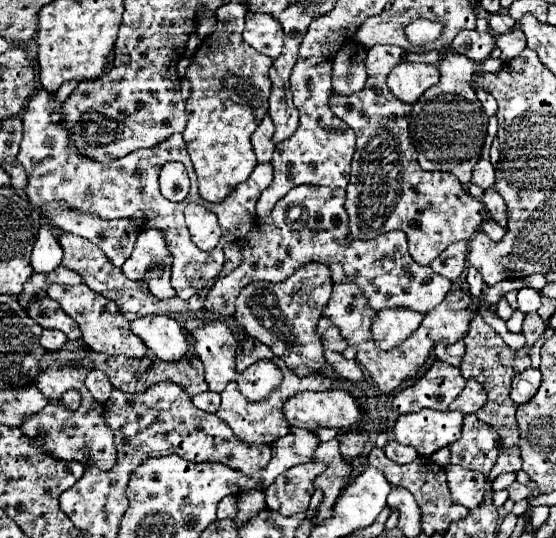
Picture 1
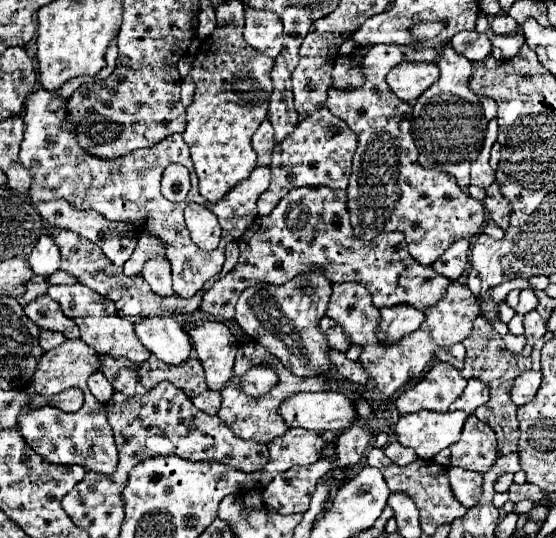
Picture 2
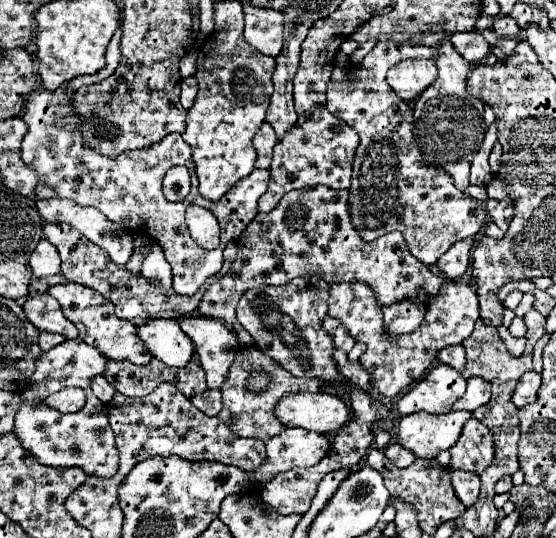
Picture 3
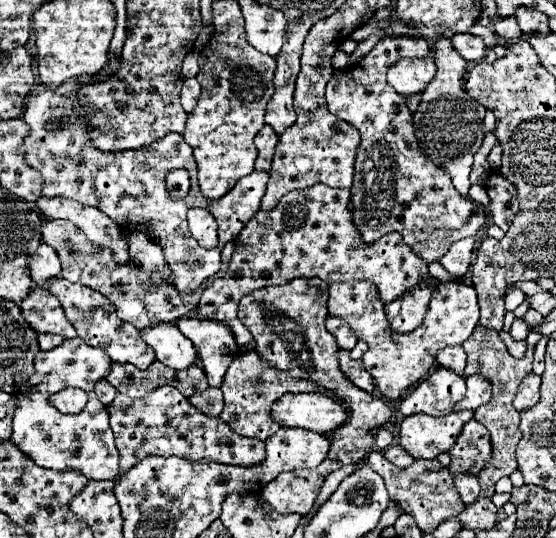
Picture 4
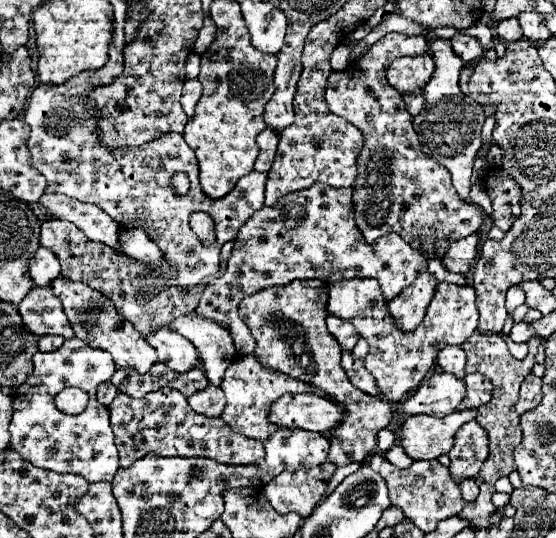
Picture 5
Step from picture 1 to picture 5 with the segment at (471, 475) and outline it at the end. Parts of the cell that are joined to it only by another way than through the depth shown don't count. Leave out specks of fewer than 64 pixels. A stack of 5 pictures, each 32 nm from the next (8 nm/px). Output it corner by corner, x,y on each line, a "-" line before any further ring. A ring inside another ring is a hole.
462,480
460,482
460,490
462,490
462,498
466,500
466,502
472,502
472,500
476,500
476,496
478,496
478,484
472,480

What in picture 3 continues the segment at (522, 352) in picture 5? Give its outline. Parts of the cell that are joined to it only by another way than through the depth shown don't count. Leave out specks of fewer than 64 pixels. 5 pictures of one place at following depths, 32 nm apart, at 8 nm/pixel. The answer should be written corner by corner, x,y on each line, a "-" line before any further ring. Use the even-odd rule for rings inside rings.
500,326
498,332
500,332
500,338
504,340
508,352
510,352
512,356
522,356
522,352
524,352
524,348
526,348
526,338
514,338
514,336
510,336
510,332
508,332
504,326

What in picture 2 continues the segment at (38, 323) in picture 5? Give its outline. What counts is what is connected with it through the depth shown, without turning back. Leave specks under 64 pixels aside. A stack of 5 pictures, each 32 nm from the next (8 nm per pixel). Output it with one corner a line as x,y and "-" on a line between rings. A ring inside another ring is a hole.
48,294
28,302
24,306
24,312
40,330
62,332
66,338
80,338
76,324
62,314
60,304
56,304
56,300
52,300

